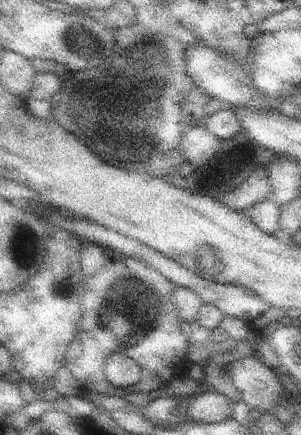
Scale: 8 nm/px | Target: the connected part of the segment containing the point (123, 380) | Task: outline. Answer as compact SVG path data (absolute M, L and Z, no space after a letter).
M114 352L104 365L106 380L117 388L136 385L141 378L141 367L126 354Z

